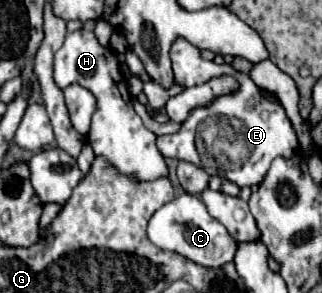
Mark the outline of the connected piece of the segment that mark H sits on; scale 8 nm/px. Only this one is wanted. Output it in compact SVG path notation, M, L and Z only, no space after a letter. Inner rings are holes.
M81 28L65 36L63 46L55 52L55 84L61 90L71 84L81 84L97 98L97 114L93 114L91 132L87 136L87 142L97 156L105 156L121 174L135 180L155 180L159 176L167 176L167 164L155 142L157 136L147 130L135 114L115 52L111 48L103 48L93 32Z

